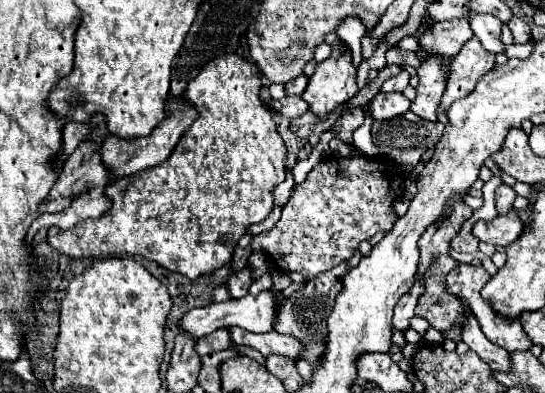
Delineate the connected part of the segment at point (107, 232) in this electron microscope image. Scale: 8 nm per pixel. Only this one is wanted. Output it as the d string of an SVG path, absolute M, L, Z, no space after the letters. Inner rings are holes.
M223 54L221 58L207 62L182 94L182 98L195 107L199 116L183 134L167 162L137 172L133 178L115 182L113 191L105 189L112 205L103 218L87 220L65 232L57 226L51 226L47 238L49 244L71 258L143 256L191 280L227 264L245 230L251 224L263 222L271 214L271 192L279 182L285 180L285 142L277 132L271 110L261 102L259 92L261 74L253 62L247 62L237 54Z

